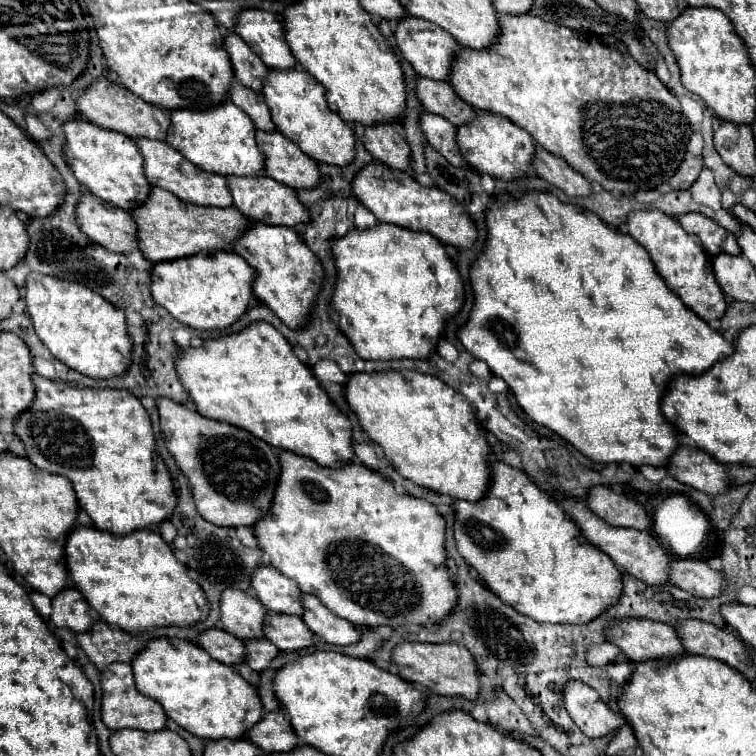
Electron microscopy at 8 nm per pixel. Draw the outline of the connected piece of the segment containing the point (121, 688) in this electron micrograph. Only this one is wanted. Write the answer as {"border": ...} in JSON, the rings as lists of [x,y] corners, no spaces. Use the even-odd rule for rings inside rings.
{"border":[[[115,662],[107,670],[101,672],[101,686],[103,686],[103,700],[101,700],[101,716],[103,722],[111,730],[123,730],[123,728],[139,728],[145,732],[165,730],[167,714],[163,706],[157,700],[151,700],[149,696],[143,696],[133,680],[133,668],[131,664]]]}

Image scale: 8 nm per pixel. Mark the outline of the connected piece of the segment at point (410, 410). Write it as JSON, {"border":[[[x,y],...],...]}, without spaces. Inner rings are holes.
{"border":[[[381,372],[381,374],[351,374],[349,376],[349,382],[345,386],[345,394],[347,394],[347,402],[351,406],[351,410],[359,416],[359,422],[363,426],[363,430],[367,432],[367,436],[377,442],[383,450],[385,450],[385,456],[395,464],[397,472],[423,486],[423,488],[429,488],[433,492],[439,492],[439,494],[447,494],[451,498],[457,498],[457,500],[467,500],[467,502],[479,502],[479,498],[483,498],[483,490],[487,490],[487,482],[491,482],[491,446],[487,442],[487,434],[485,430],[479,426],[479,420],[477,420],[477,414],[475,414],[475,408],[465,400],[461,398],[459,392],[455,392],[451,386],[447,386],[443,380],[435,378],[435,376],[427,376],[427,374],[419,374],[419,372]]]}

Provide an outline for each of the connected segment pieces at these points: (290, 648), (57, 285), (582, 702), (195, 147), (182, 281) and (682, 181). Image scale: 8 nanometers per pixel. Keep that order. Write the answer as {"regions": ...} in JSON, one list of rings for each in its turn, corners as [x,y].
{"regions":[[[[269,614],[265,618],[265,638],[271,640],[283,652],[299,652],[315,644],[313,632],[307,628],[301,616]]],[[[29,274],[25,302],[41,342],[69,368],[89,378],[115,378],[131,366],[133,340],[129,338],[123,310],[111,306],[111,302],[91,288],[55,276]]],[[[569,682],[563,690],[563,698],[573,722],[589,738],[603,738],[625,724],[625,716],[613,712],[603,700],[599,704],[599,694],[583,682]]],[[[223,102],[219,108],[209,112],[193,110],[171,110],[171,136],[167,144],[177,148],[187,160],[207,172],[221,176],[259,176],[265,168],[265,154],[255,140],[253,120],[239,110],[233,102]]],[[[199,252],[181,260],[159,262],[151,270],[151,294],[173,318],[195,330],[223,330],[235,324],[253,302],[257,272],[233,252]]],[[[687,154],[685,160],[683,160],[683,164],[679,166],[679,170],[675,172],[675,176],[669,180],[669,184],[675,190],[687,190],[697,180],[697,176],[699,176],[701,170],[703,170],[703,158]]]]}

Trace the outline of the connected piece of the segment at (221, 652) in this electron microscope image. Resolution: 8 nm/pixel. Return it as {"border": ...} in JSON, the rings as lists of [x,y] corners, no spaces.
{"border":[[[211,628],[199,636],[199,644],[211,658],[235,666],[243,664],[243,640],[227,634],[225,630]]]}

